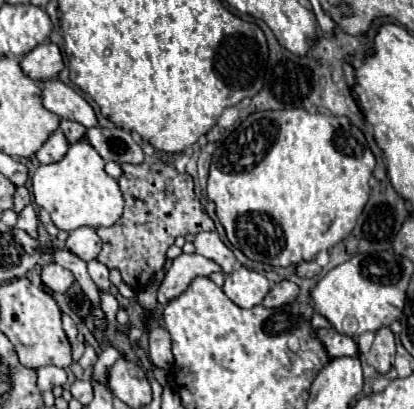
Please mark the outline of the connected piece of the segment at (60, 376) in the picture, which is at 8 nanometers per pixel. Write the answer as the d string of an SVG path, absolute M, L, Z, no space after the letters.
M43 366L37 370L37 386L41 390L51 390L53 386L63 386L65 382L67 382L67 374L57 366Z

